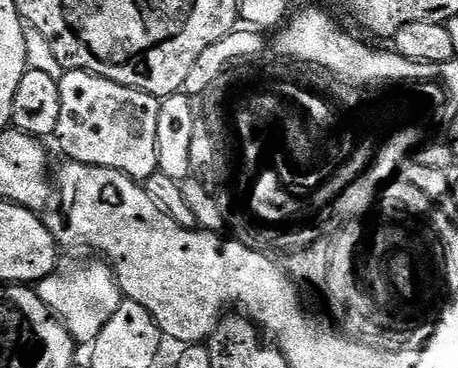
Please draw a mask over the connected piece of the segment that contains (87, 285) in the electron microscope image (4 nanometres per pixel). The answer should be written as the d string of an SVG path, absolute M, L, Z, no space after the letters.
M92 258L85 262L72 262L69 266L57 265L54 273L43 278L35 287L36 295L40 297L44 307L59 318L72 341L77 344L91 344L98 332L106 328L106 320L110 320L114 312L118 312L122 301L120 285L116 283L111 265L107 261Z

